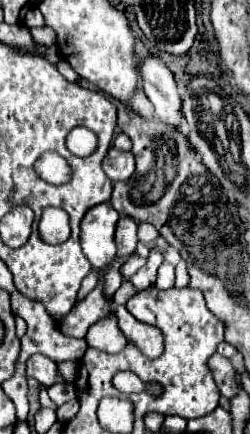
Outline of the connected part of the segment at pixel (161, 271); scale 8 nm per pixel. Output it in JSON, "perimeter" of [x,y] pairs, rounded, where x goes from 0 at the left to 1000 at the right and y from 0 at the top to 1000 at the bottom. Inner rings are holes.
{"perimeter":[[[648,604],[648,613],[632,618],[624,664],[632,664],[632,668],[672,668],[672,664],[696,664],[696,613],[688,613],[688,608]]]}

